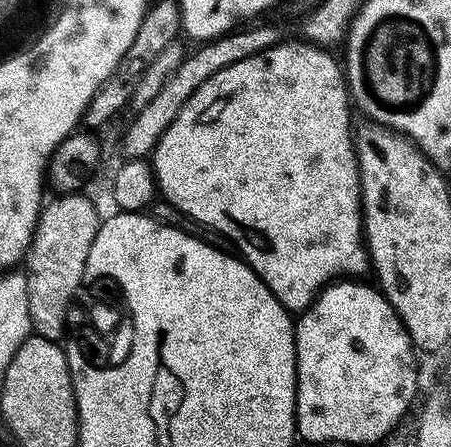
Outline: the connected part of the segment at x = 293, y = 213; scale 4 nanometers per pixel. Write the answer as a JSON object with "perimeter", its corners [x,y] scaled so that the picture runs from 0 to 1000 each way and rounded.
{"perimeter":[[[663,85],[634,89],[534,139],[517,139],[517,148],[499,148],[499,157],[481,157],[472,174],[446,183],[446,192],[428,201],[419,228],[401,237],[401,255],[384,264],[375,291],[357,300],[344,338],[330,351],[330,365],[344,383],[350,436],[395,470],[408,472],[419,488],[490,521],[503,541],[521,544],[519,562],[579,620],[588,640],[596,640],[614,676],[623,676],[623,685],[632,685],[639,698],[661,702],[674,698],[727,635],[754,622],[803,620],[803,609],[816,606],[818,575],[805,535],[805,454],[796,432],[796,374],[787,351],[783,275],[778,277],[783,242],[763,145],[754,136],[749,143],[727,110],[703,98],[685,98]]]}

